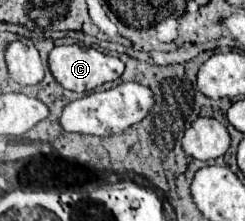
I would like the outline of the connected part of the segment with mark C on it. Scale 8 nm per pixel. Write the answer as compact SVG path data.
M61 45L55 47L49 53L49 69L53 73L53 77L59 81L59 85L63 85L69 91L77 91L77 93L87 93L95 87L101 87L103 83L109 81L117 81L125 69L123 61L119 57L113 55L105 55L93 47L79 47L79 45Z

